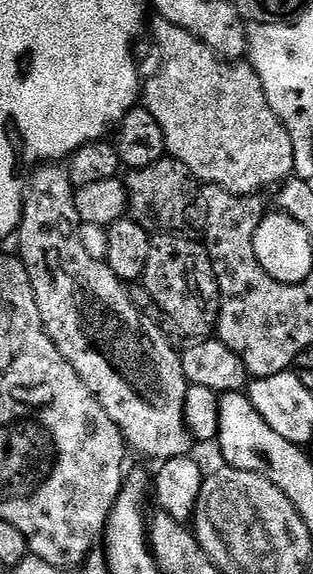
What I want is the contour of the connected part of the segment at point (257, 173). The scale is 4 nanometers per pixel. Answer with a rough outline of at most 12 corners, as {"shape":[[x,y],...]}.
{"shape":[[152,21],[141,106],[200,183],[255,196],[295,169],[247,60]]}

